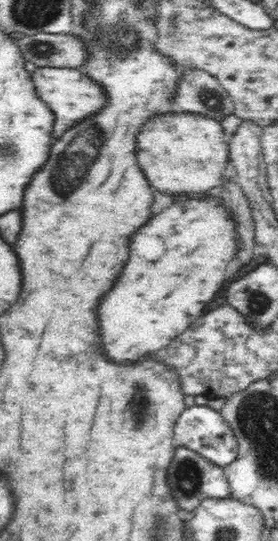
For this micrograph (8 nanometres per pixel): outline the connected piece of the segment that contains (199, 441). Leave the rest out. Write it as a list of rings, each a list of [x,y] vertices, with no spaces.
[[[194,405],[191,408],[186,408],[177,418],[173,434],[172,442],[175,448],[185,447],[194,450],[219,466],[226,467],[237,458],[238,442],[229,423],[219,411],[216,412],[208,406]]]

